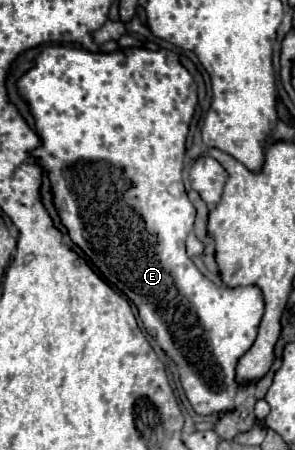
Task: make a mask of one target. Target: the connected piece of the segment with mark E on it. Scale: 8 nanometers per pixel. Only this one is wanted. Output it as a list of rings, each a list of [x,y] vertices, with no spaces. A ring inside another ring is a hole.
[[[46,46],[42,48],[40,56],[36,58],[36,66],[24,74],[18,82],[18,90],[22,98],[28,102],[34,120],[36,120],[36,132],[42,138],[42,146],[34,152],[34,158],[38,164],[42,164],[52,180],[52,192],[54,192],[54,202],[56,210],[62,218],[62,224],[68,228],[70,238],[76,246],[82,248],[84,258],[88,264],[116,290],[126,294],[138,308],[138,316],[142,324],[146,326],[148,334],[158,342],[158,346],[174,360],[180,372],[180,382],[186,392],[186,398],[190,400],[192,408],[196,414],[206,416],[206,414],[218,414],[222,410],[230,410],[234,406],[234,396],[240,390],[240,384],[234,380],[234,368],[236,360],[254,344],[256,334],[258,334],[258,324],[264,314],[264,304],[262,304],[262,292],[256,286],[240,286],[240,288],[226,288],[226,286],[214,286],[208,278],[204,278],[198,268],[192,264],[192,260],[186,256],[186,246],[184,240],[192,230],[196,210],[192,202],[188,200],[184,186],[182,186],[182,162],[184,162],[184,152],[186,152],[186,136],[188,136],[188,126],[194,116],[194,110],[198,105],[197,87],[190,72],[180,64],[176,52],[168,50],[144,50],[144,48],[120,48],[112,54],[102,54],[102,52],[88,52],[82,48],[74,46]]]

